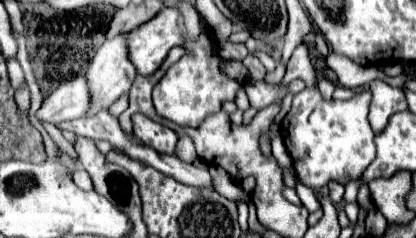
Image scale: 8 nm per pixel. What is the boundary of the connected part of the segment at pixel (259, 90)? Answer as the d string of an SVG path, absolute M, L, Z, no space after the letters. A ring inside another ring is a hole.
M300 79L294 80L282 87L280 87L279 84L268 84L264 80L248 80L246 86L244 86L250 104L252 104L257 111L273 102L281 101L288 92L295 95L303 89L304 82Z

